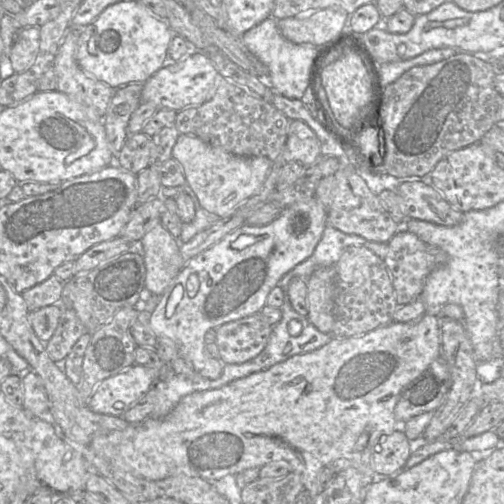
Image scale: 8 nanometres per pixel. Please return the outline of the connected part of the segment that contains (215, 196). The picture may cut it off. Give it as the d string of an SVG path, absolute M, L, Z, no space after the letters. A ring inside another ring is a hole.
M193 134L179 135L172 149L172 157L182 164L186 183L197 196L201 207L221 218L232 215L241 203L258 192L273 165L267 157L237 156Z

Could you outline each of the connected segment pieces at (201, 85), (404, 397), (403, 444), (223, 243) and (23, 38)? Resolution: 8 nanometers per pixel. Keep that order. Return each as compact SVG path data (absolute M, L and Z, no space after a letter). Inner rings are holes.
M203 52L188 55L179 61L169 61L143 83L142 102L152 102L158 109L181 111L186 107L196 107L209 101L215 94L221 76L209 57Z
M443 359L435 360L417 379L401 392L394 414L399 423L424 412L434 412L445 400L452 379Z
M395 430L390 435L381 436L379 442L375 446L371 458L373 470L378 474L392 475L396 472L402 472L407 460L412 453L410 440L403 431Z
M312 198L297 201L283 208L280 215L263 226L244 224L228 233L220 241L189 259L178 275L161 295L161 299L150 317L150 327L155 336L165 336L175 342L183 357L187 358L194 369L204 378L215 380L222 374L224 363L210 355L205 347L205 334L208 330L217 328L227 322L259 313L264 306L270 291L279 284L282 277L296 265L309 258L320 241L327 225L327 213L318 199ZM196 274L199 279L199 289L191 297L186 292L186 283L189 276ZM175 285L184 286L184 296L175 308L171 317L166 317L166 306L169 296Z
M39 26L26 27L18 31L9 54L13 74L26 71L34 64L39 46Z

